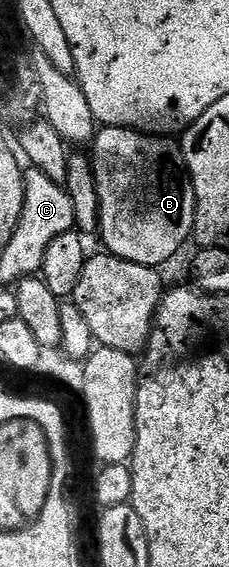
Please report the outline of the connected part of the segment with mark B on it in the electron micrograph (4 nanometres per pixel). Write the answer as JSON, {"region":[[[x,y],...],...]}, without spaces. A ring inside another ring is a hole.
{"region":[[[102,127],[92,140],[92,158],[94,160],[94,176],[98,186],[98,226],[100,228],[100,243],[109,254],[124,261],[139,263],[145,267],[161,268],[161,263],[166,263],[194,234],[194,186],[190,184],[190,174],[186,172],[186,162],[181,150],[170,143],[165,143],[165,138],[155,137],[150,133],[133,130],[129,127]]]}

